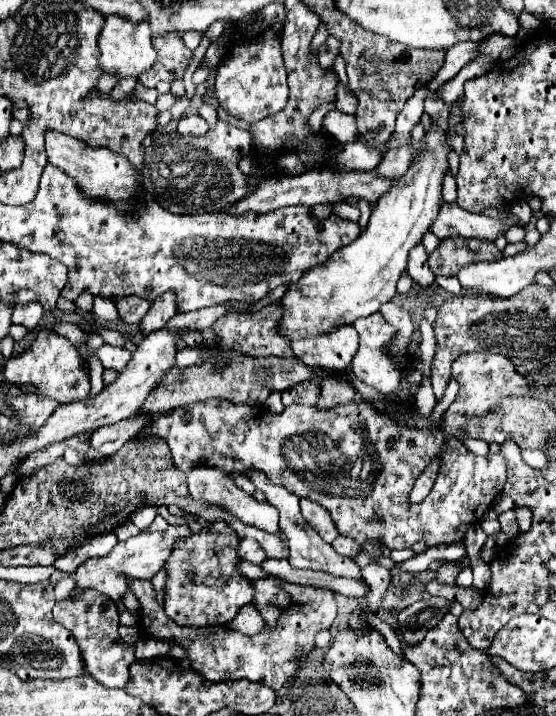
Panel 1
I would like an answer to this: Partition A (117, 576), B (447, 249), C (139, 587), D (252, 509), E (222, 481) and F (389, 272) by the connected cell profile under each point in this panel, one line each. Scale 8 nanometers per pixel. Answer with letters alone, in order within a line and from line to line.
A
B
C
D E
F

